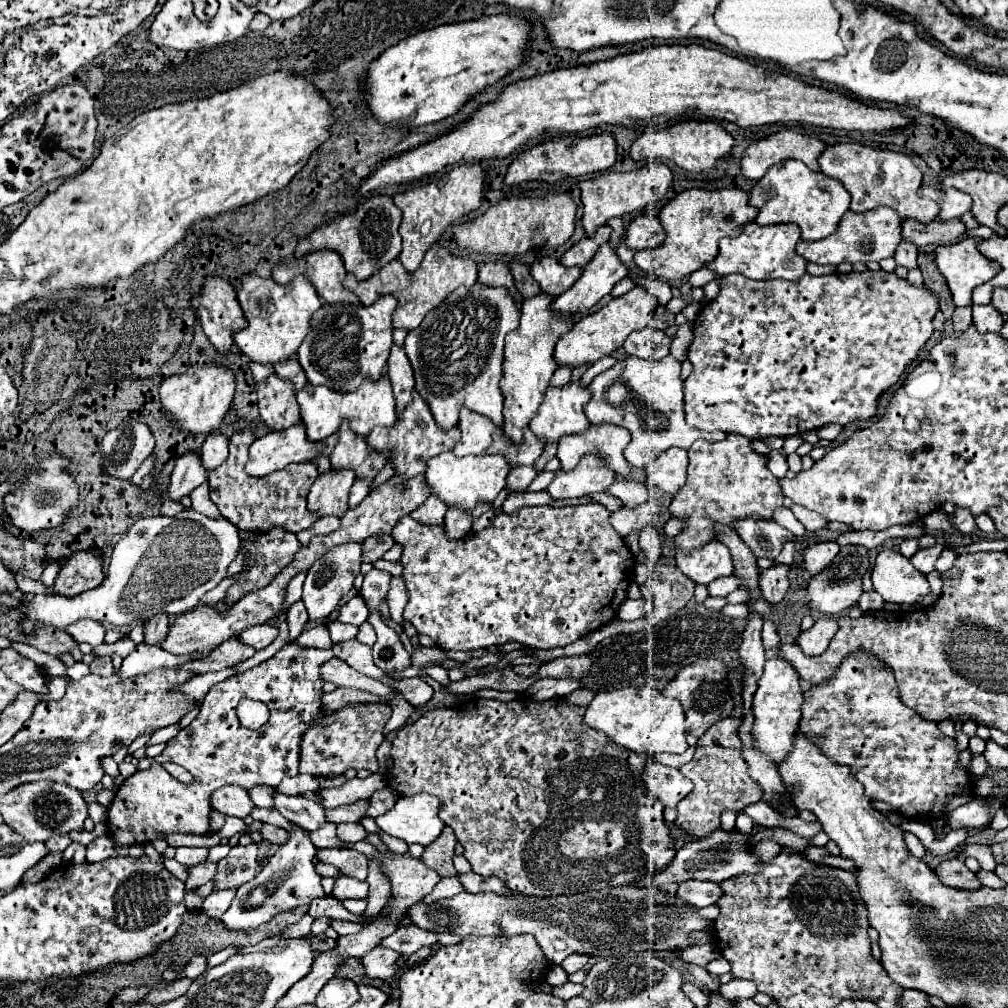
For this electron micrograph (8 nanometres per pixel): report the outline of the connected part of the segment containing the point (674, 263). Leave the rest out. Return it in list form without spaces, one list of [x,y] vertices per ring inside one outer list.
[[[739,188],[725,190],[685,190],[673,198],[659,214],[659,220],[665,220],[667,240],[655,250],[641,250],[635,254],[635,262],[651,276],[661,280],[679,280],[691,272],[703,268],[705,262],[715,260],[719,240],[726,236],[736,236],[741,224],[753,220],[757,208],[749,206],[747,192]]]

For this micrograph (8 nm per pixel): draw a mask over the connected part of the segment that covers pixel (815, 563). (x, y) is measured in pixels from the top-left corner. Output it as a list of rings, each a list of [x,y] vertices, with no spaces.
[[[821,542],[821,544],[813,544],[809,548],[805,548],[803,552],[803,560],[805,560],[805,568],[809,570],[811,576],[823,572],[823,568],[827,568],[827,564],[831,564],[831,560],[839,554],[839,544],[837,542]]]

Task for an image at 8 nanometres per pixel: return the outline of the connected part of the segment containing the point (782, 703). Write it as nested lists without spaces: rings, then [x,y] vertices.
[[[771,658],[765,662],[765,672],[759,678],[759,688],[753,696],[753,728],[751,736],[755,740],[755,750],[771,756],[771,760],[779,766],[785,756],[789,756],[795,746],[795,734],[801,720],[801,704],[803,692],[799,688],[799,674],[781,658]]]

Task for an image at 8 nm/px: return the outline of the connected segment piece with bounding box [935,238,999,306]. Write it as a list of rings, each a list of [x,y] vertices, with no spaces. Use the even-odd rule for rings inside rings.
[[[965,238],[935,250],[935,264],[947,280],[955,306],[971,304],[973,288],[999,274],[999,264],[987,260],[977,250],[979,242],[979,238]]]

